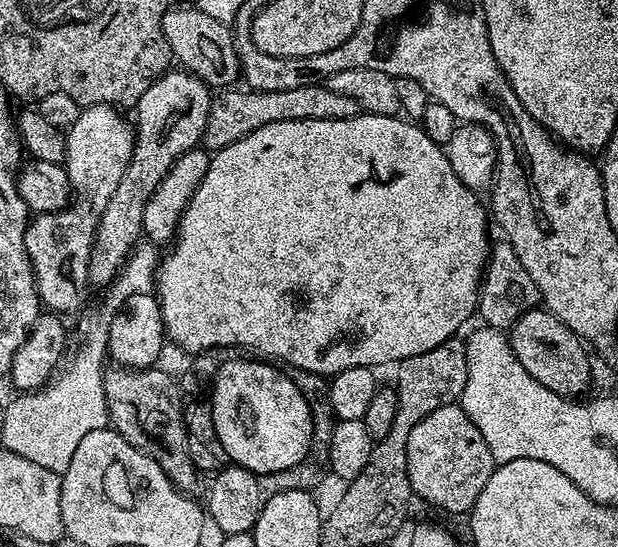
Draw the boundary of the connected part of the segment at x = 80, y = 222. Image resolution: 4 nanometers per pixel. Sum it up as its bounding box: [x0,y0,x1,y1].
[27,105,135,314]

